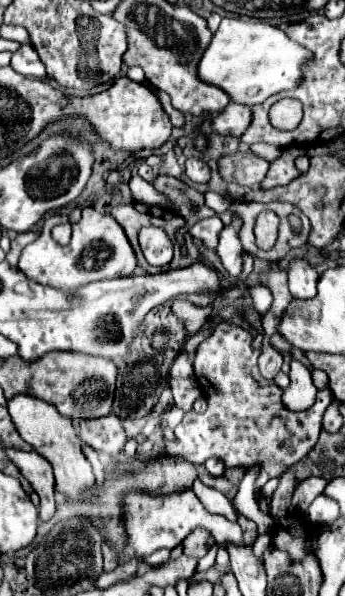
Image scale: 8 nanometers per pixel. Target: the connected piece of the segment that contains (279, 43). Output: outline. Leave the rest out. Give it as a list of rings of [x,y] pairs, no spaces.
[[[248,16],[225,17],[219,24],[209,48],[199,62],[199,78],[223,88],[233,102],[255,106],[269,96],[299,86],[303,64],[311,62],[311,50],[295,44],[279,26]]]

